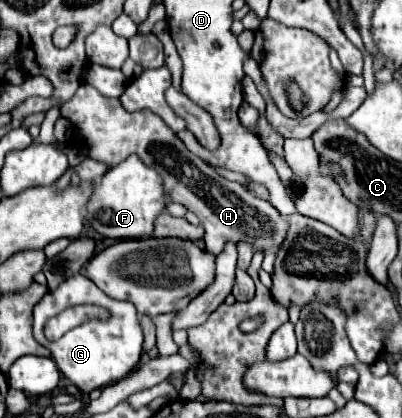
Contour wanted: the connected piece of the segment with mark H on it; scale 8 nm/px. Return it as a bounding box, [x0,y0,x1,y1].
[60,83,286,255]

